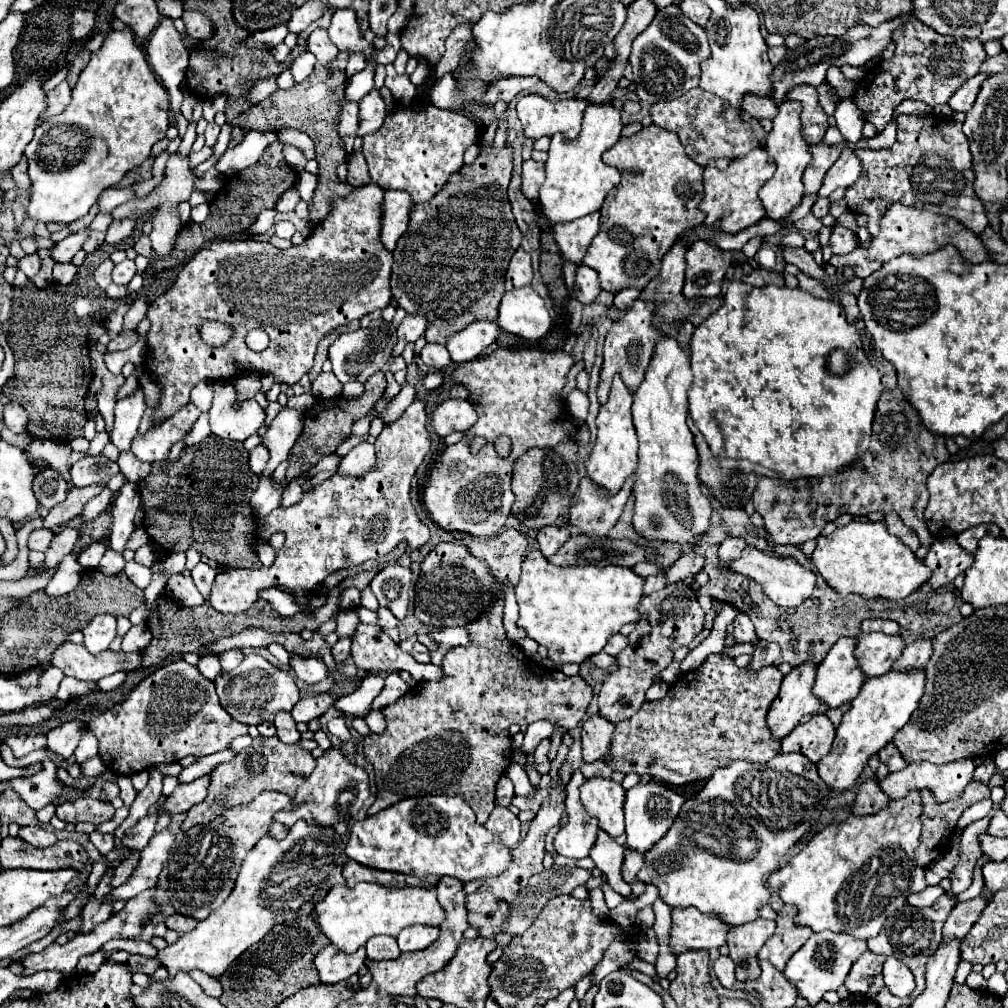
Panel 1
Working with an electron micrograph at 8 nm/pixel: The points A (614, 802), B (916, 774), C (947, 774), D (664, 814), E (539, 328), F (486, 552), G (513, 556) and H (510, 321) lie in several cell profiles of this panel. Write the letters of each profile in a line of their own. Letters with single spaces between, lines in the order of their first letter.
A
B C
D
E H
F G

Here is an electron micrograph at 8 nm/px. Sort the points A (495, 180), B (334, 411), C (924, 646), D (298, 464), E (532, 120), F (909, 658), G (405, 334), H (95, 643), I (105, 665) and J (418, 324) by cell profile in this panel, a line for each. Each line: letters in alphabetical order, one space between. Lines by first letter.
A
B D
C F
E
G J
H
I

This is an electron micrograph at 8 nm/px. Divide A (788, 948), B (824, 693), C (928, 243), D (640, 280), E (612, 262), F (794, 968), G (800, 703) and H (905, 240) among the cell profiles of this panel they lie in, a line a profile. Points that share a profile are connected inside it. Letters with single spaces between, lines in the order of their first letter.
A
B
C H
D E
F
G

